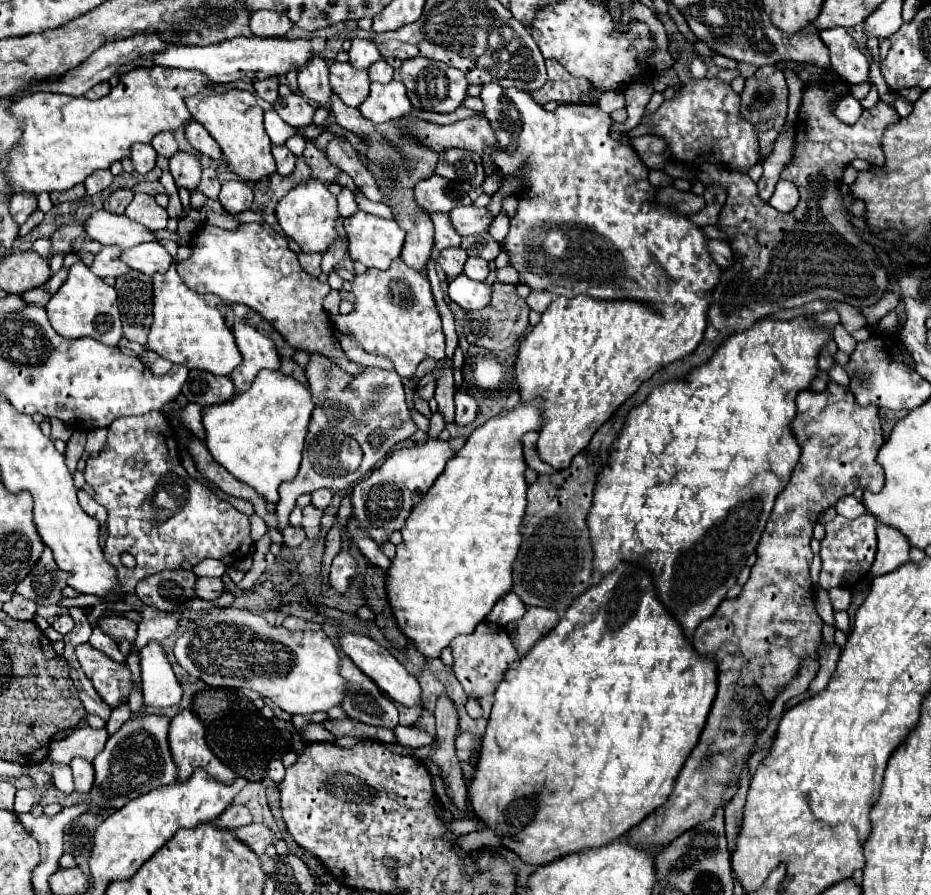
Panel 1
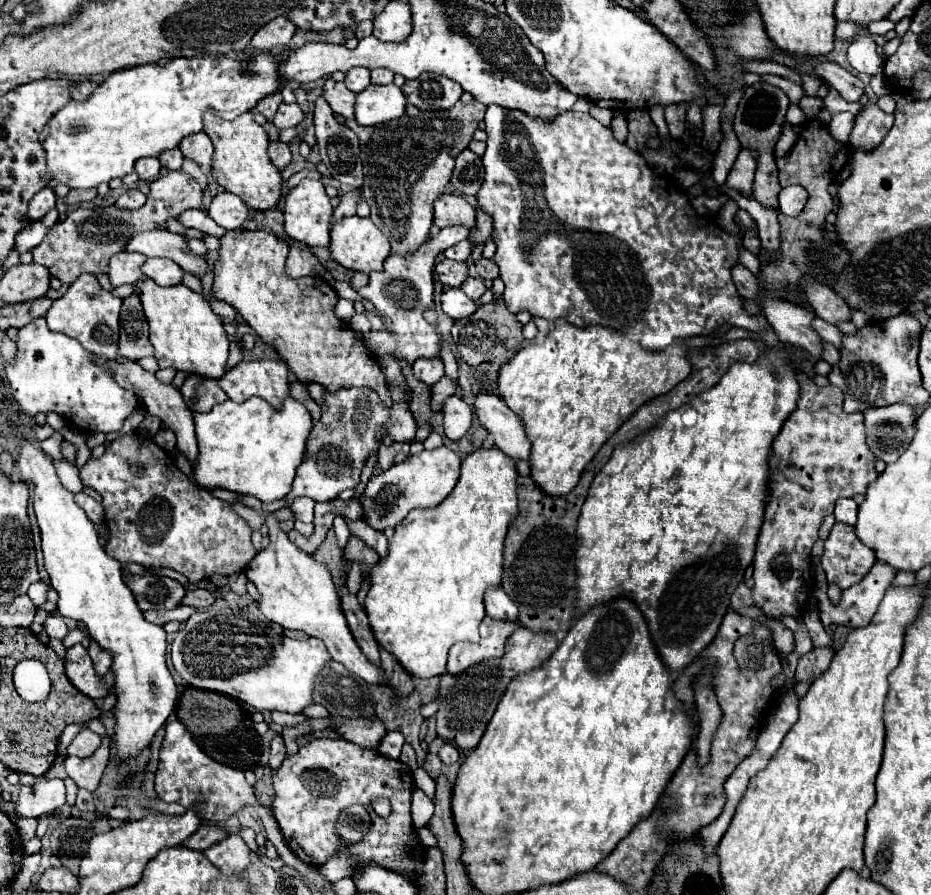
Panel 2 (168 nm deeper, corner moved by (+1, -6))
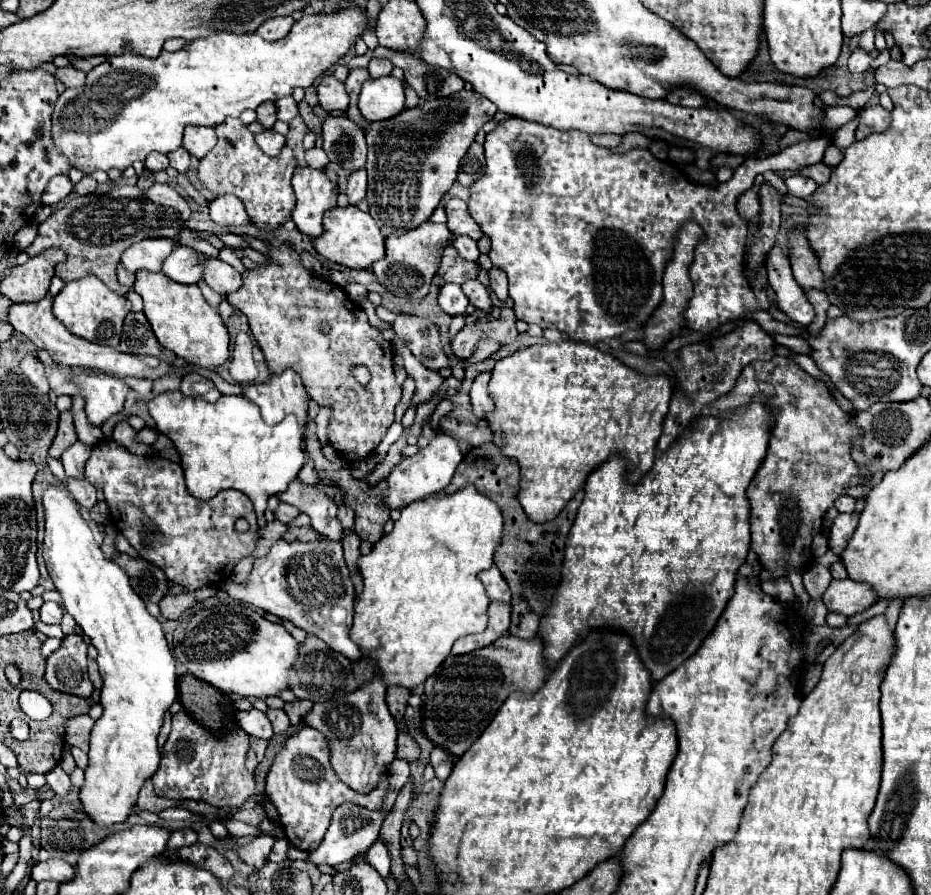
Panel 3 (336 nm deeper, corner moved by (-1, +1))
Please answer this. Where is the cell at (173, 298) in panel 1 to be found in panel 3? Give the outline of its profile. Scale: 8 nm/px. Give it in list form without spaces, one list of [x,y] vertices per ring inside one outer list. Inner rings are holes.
[[[138,271],[134,291],[144,299],[144,315],[152,325],[158,343],[188,363],[216,369],[230,357],[228,331],[216,309],[212,309],[198,285],[180,285],[162,273]]]

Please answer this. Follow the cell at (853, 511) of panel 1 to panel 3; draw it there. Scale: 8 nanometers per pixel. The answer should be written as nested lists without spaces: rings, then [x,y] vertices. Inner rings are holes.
[[[840,495],[840,497],[834,501],[834,507],[836,507],[840,513],[854,513],[854,509],[856,509],[856,499],[850,497],[850,495]]]

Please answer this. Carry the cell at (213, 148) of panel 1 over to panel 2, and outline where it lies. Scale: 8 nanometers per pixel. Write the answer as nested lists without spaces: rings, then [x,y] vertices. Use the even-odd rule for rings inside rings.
[[[198,132],[198,134],[190,134],[180,142],[180,150],[186,158],[194,160],[200,166],[210,166],[212,164],[212,154],[214,154],[214,146],[212,140],[208,138],[206,132]]]

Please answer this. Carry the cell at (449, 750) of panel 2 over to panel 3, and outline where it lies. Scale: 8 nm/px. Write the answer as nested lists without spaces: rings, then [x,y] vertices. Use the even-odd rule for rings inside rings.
[[[434,747],[434,751],[430,753],[430,761],[434,765],[434,771],[436,771],[436,777],[440,779],[446,779],[452,771],[452,765],[454,765],[454,759],[452,755],[446,751],[446,749],[440,749],[440,747]]]

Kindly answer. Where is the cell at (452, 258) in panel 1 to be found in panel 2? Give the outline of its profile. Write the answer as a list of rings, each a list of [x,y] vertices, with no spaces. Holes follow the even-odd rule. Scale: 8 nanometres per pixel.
[[[440,256],[436,260],[436,274],[444,286],[460,288],[462,282],[468,278],[468,266],[464,262],[456,262]]]

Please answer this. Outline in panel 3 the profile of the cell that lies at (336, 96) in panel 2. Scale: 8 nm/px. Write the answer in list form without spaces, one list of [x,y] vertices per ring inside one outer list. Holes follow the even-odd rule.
[[[326,75],[322,83],[318,85],[318,101],[324,107],[324,111],[346,111],[350,105],[350,97],[346,93],[346,87],[342,81],[338,81],[334,75]]]

